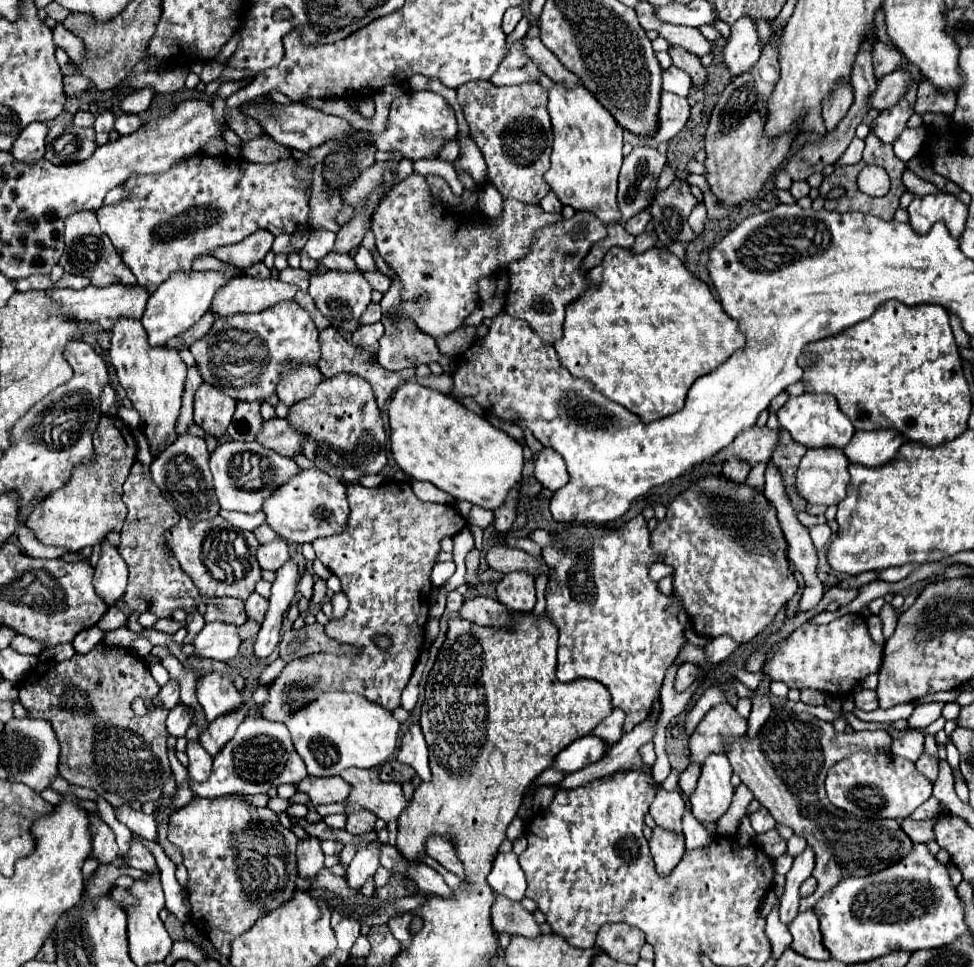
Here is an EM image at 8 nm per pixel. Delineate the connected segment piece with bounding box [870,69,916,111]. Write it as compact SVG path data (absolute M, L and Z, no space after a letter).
M898 69L898 71L886 75L884 79L878 81L878 87L876 87L874 95L870 97L870 105L880 109L880 111L894 107L898 103L898 99L902 97L902 93L912 83L916 83L916 79L906 69Z

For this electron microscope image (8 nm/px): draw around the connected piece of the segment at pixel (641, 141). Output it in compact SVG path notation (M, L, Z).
M662 93L658 109L658 129L652 135L634 135L628 129L624 129L624 143L630 143L632 147L636 145L658 147L662 143L668 143L686 125L688 115L690 105L686 97L678 97L674 93Z

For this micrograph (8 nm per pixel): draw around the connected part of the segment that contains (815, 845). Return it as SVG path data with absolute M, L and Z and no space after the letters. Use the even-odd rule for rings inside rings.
M778 709L778 717L772 717L772 739L766 743L764 731L756 739L738 737L730 743L726 757L740 775L742 783L754 793L754 797L770 811L778 825L788 825L796 835L806 837L808 845L816 853L814 877L818 889L800 901L800 913L814 907L814 903L840 883L844 877L862 877L874 871L882 871L906 855L912 847L908 835L900 829L898 821L882 821L880 829L876 821L858 819L846 811L834 807L826 799L824 777L828 769L842 757L854 751L886 753L890 751L890 735L886 731L852 731L836 733L832 723L812 717L808 713L788 713Z

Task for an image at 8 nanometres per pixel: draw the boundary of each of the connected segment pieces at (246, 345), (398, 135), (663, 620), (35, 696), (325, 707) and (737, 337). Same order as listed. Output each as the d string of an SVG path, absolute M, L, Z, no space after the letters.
M294 301L278 303L258 315L234 315L230 319L218 319L210 327L208 335L198 339L190 351L196 359L198 371L202 379L232 397L234 401L266 401L276 393L276 385L282 377L282 369L288 363L298 363L298 365L316 365L320 359L320 345L318 345L318 329L314 321L310 319L308 311L304 311L300 305Z
M414 91L414 93L406 93L400 99L396 99L390 107L386 129L382 133L366 131L364 141L374 145L380 151L400 151L404 157L416 161L416 159L438 157L444 143L456 137L456 131L458 131L458 125L456 125L454 109L446 103L444 97L432 91Z
M636 515L616 529L606 529L602 525L570 527L556 535L556 545L542 549L542 557L554 567L554 575L550 575L546 589L546 615L560 633L558 681L594 679L602 683L612 695L612 705L626 713L624 731L634 729L650 715L654 701L660 697L664 673L686 643L682 623L676 615L666 611L672 599L662 595L658 583L648 575L650 565L656 563L660 555L650 547L650 531L644 517Z
M98 643L90 653L76 653L72 659L62 663L40 661L28 675L22 679L20 687L20 703L28 709L30 717L46 719L52 723L58 741L60 741L60 777L64 777L70 785L90 787L100 797L104 797L112 807L130 805L134 801L158 801L162 795L164 781L170 777L170 761L166 753L166 711L158 711L158 707L150 709L148 715L138 717L130 709L130 701L136 697L154 699L160 687L156 685L150 669L138 657L130 655L124 647L114 647L106 643Z
M344 691L320 695L314 703L296 711L286 721L286 727L294 739L296 753L306 763L308 775L314 777L334 777L350 767L380 767L392 757L400 733L400 723L392 711L386 711L378 703L370 703L362 695Z
M616 247L600 265L588 271L588 277L592 281L590 291L568 305L564 337L554 349L572 377L588 379L606 399L638 415L644 425L678 413L684 407L690 385L746 345L746 335L738 329L738 321L724 313L708 285L696 279L666 247L652 247L640 255Z

